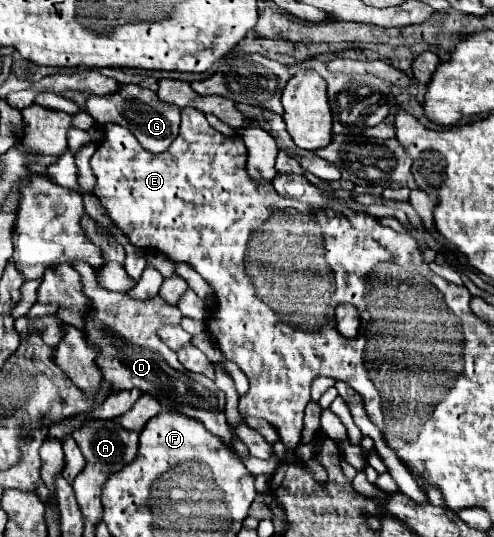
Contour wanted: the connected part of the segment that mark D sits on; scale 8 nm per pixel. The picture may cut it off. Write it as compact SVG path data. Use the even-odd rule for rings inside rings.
M75 263L73 267L81 273L85 295L89 295L89 301L93 303L85 335L89 341L101 347L97 367L103 371L103 379L109 379L113 383L113 393L121 389L141 389L143 393L151 393L159 399L163 409L171 409L175 413L183 413L201 421L207 427L207 431L217 435L225 443L225 447L233 451L231 431L225 421L223 391L219 391L217 385L205 375L187 371L179 363L177 353L165 347L161 339L157 339L157 327L163 323L179 325L183 317L181 311L175 305L169 305L159 295L141 301L123 293L105 291L103 287L99 287L95 271L91 267L85 267L85 263Z

